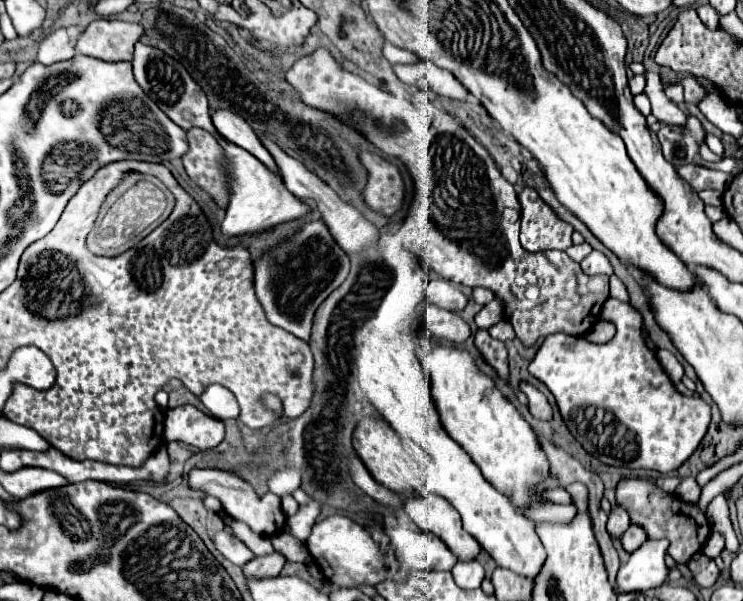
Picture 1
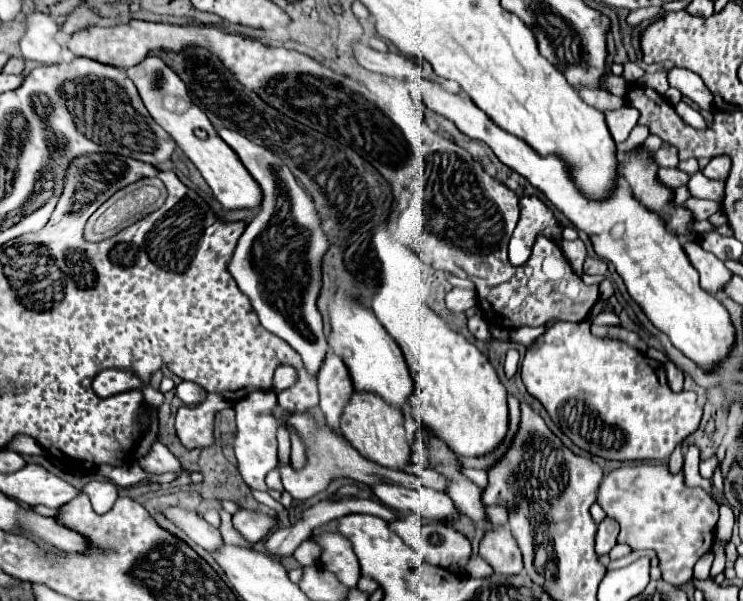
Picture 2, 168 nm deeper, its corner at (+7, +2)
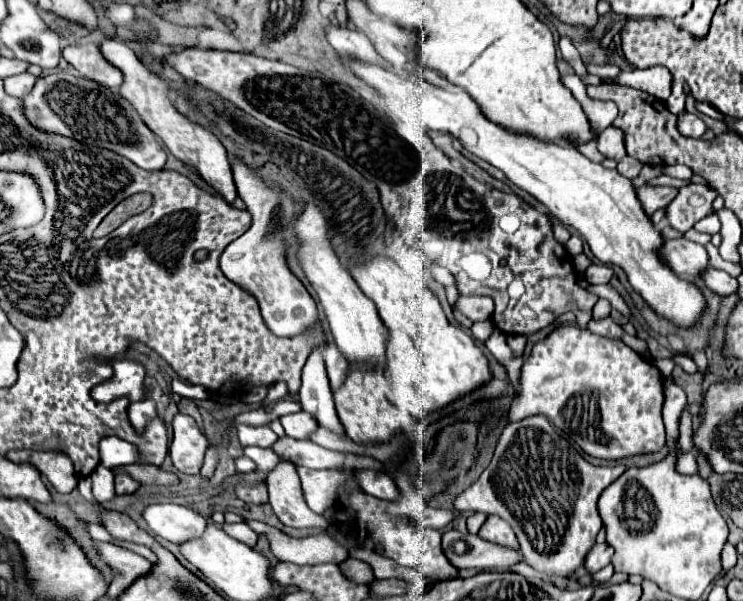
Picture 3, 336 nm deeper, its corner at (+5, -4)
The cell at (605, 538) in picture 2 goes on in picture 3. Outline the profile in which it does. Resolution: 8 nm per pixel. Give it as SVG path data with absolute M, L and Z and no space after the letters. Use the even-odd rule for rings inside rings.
M606 543L594 545L590 549L590 553L586 555L586 559L584 559L584 569L588 573L596 573L596 571L600 571L602 567L606 567L610 563L610 557L612 557L612 551L606 547Z

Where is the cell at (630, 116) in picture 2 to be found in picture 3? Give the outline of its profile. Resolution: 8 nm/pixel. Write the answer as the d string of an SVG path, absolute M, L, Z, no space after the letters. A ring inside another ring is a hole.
M608 127L600 137L598 137L598 151L610 159L620 161L626 155L624 149L624 133L616 127Z

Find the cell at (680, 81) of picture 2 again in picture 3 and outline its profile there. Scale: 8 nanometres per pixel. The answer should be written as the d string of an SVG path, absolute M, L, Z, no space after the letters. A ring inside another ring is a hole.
M650 67L646 71L638 71L638 69L620 71L618 77L602 79L602 83L614 83L614 85L622 85L622 87L640 89L664 102L670 97L670 87L672 87L670 73L664 67Z

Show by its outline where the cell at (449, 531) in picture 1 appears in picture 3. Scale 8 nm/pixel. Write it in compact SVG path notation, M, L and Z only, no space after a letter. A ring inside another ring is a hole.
M362 469L362 471L356 471L356 483L364 493L368 493L372 497L386 499L386 501L398 499L398 487L394 485L394 481L388 473Z

